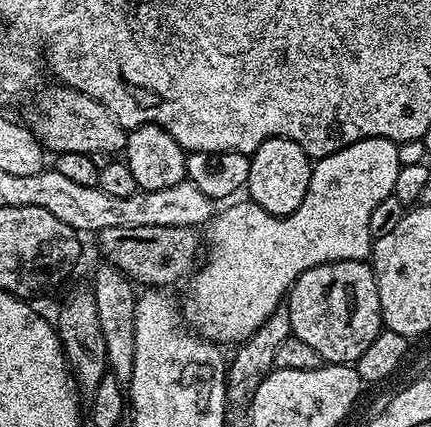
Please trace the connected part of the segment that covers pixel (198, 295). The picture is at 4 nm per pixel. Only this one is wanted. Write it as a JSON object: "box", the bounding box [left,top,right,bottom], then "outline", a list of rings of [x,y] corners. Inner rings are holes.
{"box":[182,139,402,345],"outline":[[[363,139],[338,149],[338,153],[315,160],[306,197],[302,205],[289,215],[268,215],[266,209],[251,201],[229,202],[225,206],[229,207],[221,215],[213,214],[206,223],[208,239],[213,243],[212,252],[204,264],[199,264],[200,272],[198,267],[191,276],[192,292],[184,307],[182,303],[186,319],[188,314],[189,321],[200,326],[199,334],[217,345],[245,341],[285,302],[296,278],[306,269],[334,261],[367,260],[374,242],[370,233],[370,217],[378,201],[393,194],[394,181],[398,181],[402,166],[396,148],[397,144],[388,139]]]}

